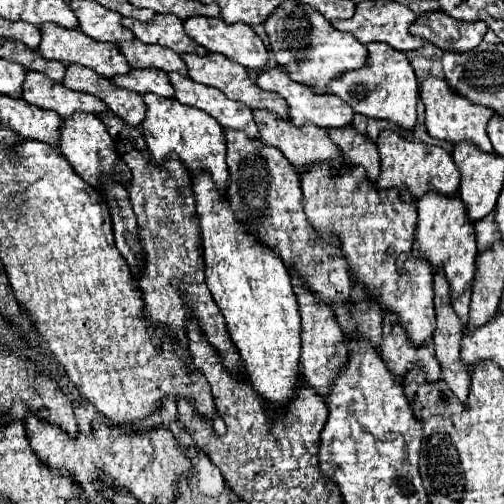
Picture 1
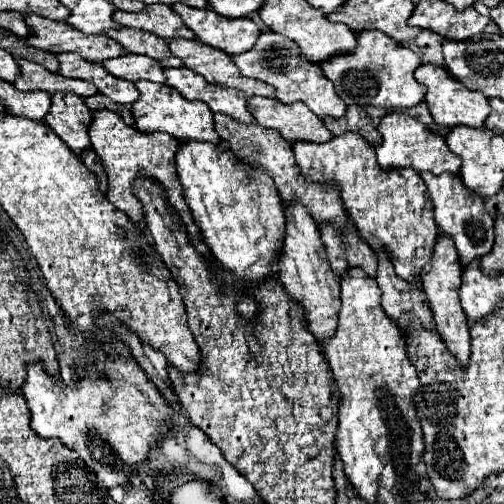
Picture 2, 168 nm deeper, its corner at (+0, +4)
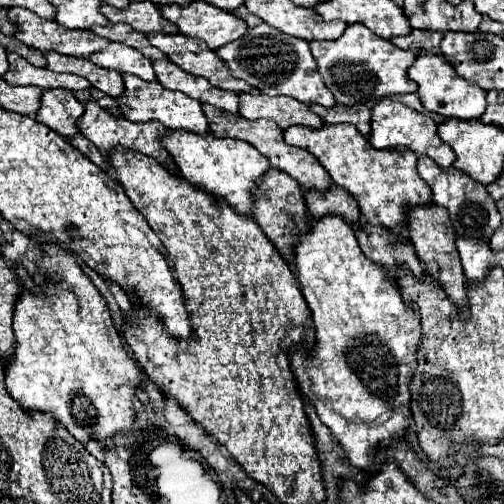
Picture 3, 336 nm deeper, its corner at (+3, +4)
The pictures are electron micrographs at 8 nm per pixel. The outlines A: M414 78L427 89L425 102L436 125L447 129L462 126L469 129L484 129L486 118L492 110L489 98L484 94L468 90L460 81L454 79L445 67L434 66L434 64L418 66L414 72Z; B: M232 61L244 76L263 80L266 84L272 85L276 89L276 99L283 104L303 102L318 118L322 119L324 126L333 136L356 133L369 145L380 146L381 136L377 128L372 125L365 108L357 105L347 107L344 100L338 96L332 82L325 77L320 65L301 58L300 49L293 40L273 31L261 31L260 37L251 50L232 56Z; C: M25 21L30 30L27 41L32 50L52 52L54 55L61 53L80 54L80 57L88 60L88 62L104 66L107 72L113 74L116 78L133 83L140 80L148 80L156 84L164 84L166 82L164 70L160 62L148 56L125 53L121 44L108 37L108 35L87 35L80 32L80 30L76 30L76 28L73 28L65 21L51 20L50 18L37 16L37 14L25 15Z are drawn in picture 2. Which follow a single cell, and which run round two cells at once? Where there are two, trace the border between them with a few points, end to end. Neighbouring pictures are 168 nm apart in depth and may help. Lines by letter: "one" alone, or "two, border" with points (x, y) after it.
A: one
B: two, border (347, 107), (345, 114), (339, 118), (325, 116), (322, 119)
C: two, border (125, 53), (117, 57), (111, 57), (100, 64)

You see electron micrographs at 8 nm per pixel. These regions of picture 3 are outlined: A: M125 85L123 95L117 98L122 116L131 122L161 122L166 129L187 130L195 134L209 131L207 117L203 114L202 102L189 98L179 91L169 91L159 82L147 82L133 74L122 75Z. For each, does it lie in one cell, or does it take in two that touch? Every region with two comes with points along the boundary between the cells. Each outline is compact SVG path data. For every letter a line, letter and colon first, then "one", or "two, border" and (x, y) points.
A: one

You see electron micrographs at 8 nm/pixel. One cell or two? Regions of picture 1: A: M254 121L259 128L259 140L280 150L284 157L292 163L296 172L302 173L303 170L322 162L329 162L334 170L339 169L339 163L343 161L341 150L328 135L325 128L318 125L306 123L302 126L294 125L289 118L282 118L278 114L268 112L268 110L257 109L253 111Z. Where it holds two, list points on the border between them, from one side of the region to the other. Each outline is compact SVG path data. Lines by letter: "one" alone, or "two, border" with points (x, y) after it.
A: one

